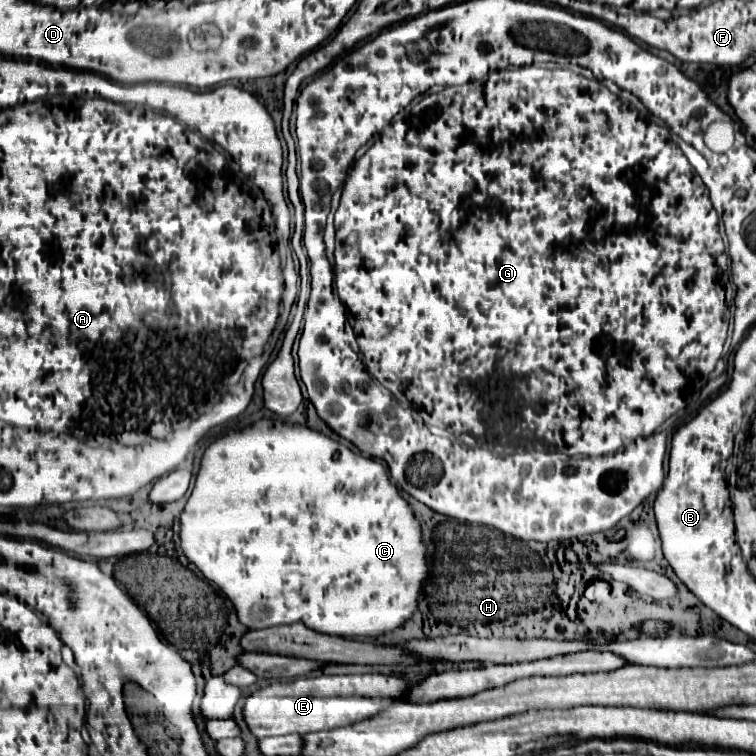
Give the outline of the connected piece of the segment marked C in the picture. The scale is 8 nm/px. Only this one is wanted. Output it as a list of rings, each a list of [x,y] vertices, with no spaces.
[[[266,418],[242,430],[228,430],[222,438],[216,438],[206,448],[200,460],[200,470],[196,474],[194,490],[180,514],[178,536],[180,536],[180,548],[184,556],[202,572],[202,576],[210,584],[216,584],[220,592],[234,604],[240,624],[244,624],[248,630],[304,622],[310,630],[320,632],[320,634],[344,636],[344,638],[346,636],[376,638],[380,634],[386,634],[404,626],[414,616],[414,612],[418,610],[418,598],[422,594],[424,582],[430,576],[428,546],[422,538],[420,522],[414,510],[410,508],[408,500],[404,500],[398,488],[390,482],[382,462],[372,460],[360,452],[354,452],[348,446],[334,442],[332,438],[328,438],[326,434],[318,430],[310,430],[308,426],[266,420]]]

